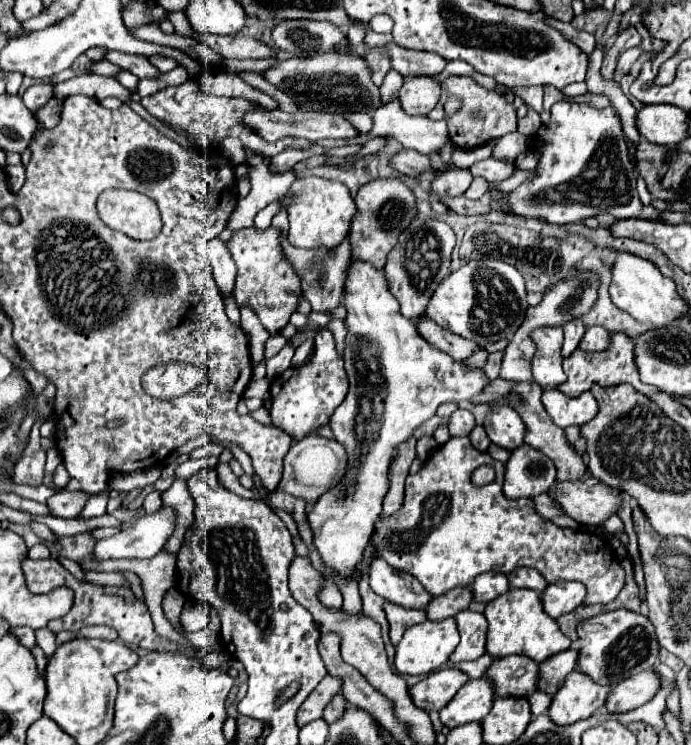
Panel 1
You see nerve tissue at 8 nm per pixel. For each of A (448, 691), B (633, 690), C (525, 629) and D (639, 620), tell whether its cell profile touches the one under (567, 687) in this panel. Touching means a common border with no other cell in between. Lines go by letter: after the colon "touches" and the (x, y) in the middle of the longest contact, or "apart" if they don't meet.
A: apart
B: touches (606, 697)
C: apart
D: touches (592, 679)

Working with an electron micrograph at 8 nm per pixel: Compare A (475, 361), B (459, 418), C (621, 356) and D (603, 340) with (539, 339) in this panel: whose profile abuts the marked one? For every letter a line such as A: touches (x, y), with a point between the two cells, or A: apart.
A: apart
B: apart
C: touches (564, 374)
D: apart

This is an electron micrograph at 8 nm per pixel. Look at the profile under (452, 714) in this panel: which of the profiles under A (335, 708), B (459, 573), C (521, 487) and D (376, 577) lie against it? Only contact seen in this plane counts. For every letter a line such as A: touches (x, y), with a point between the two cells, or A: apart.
A: apart
B: apart
C: apart
D: apart

